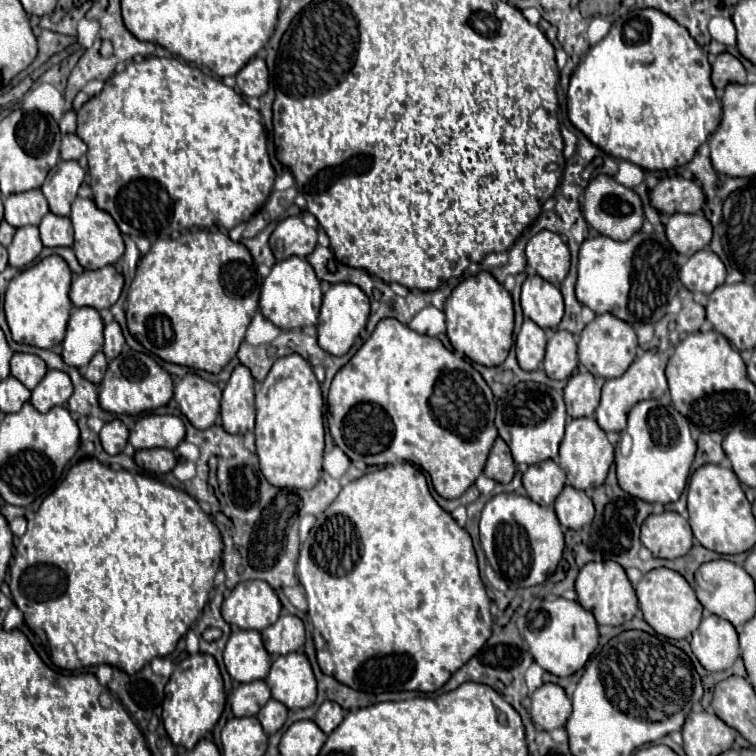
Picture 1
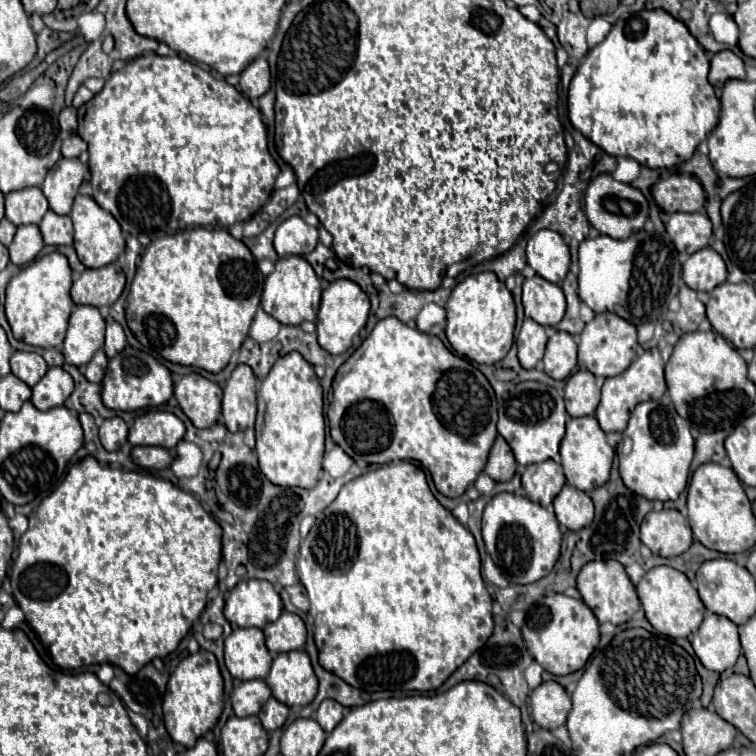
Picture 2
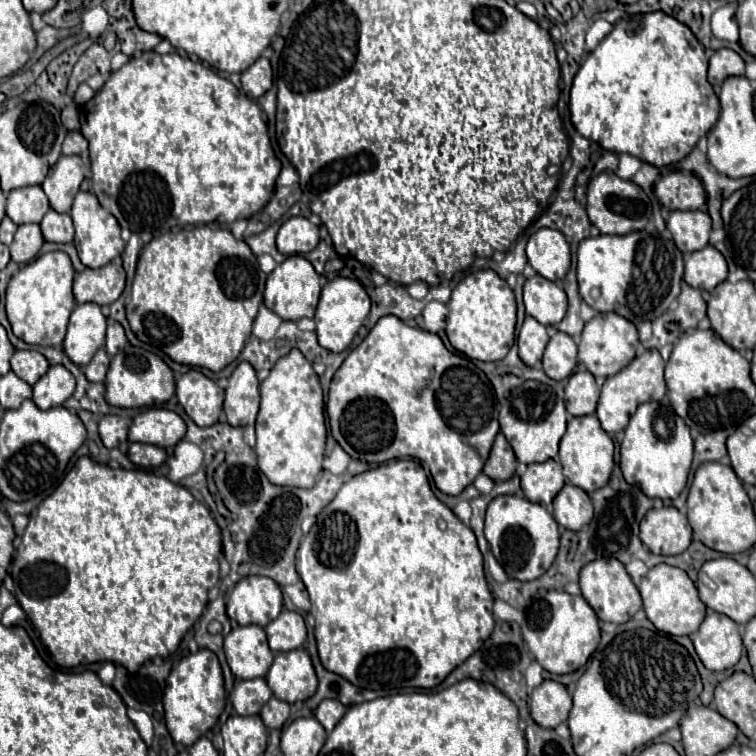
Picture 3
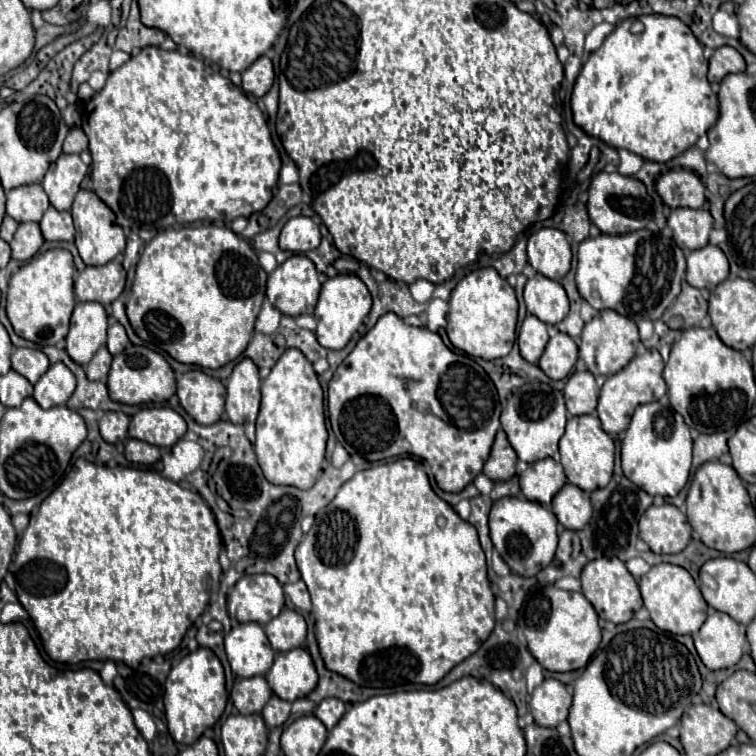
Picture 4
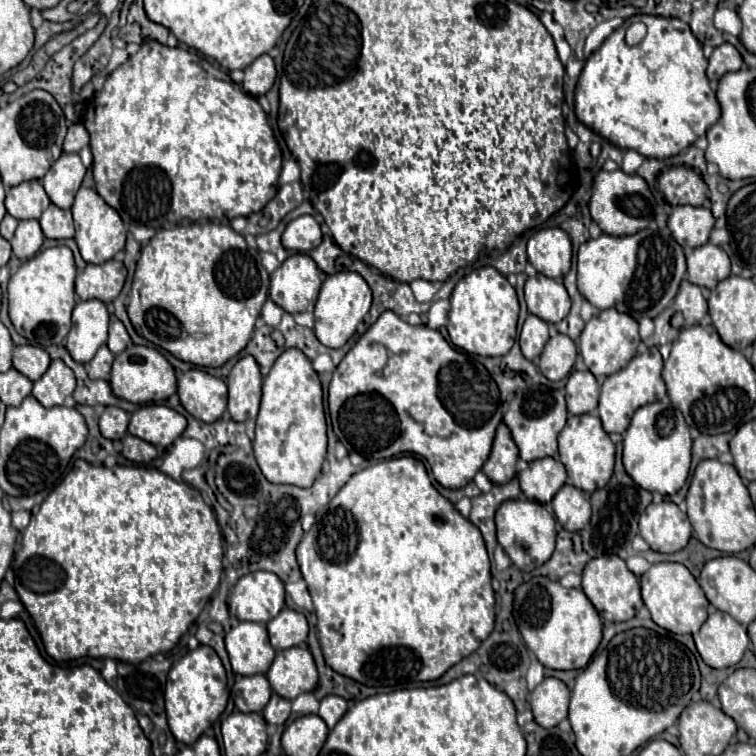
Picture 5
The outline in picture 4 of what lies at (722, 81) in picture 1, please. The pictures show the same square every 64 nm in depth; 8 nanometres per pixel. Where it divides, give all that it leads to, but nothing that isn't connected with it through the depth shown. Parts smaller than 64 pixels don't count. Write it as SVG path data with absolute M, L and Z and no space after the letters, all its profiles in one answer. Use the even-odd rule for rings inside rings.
M720 46L716 48L716 52L710 58L710 70L708 70L708 80L712 84L720 82L726 74L732 72L744 72L746 64L744 58L740 56L738 50L734 50L732 46Z

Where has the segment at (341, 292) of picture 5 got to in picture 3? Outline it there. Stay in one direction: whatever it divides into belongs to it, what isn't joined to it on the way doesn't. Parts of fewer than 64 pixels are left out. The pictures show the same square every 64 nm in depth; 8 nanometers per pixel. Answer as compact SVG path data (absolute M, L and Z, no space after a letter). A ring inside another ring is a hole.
M352 278L330 280L322 288L320 302L318 302L316 314L314 314L316 334L318 334L318 342L322 344L322 348L326 348L330 352L346 350L350 346L354 334L358 332L358 328L364 324L368 312L370 312L370 298L358 280L352 280Z

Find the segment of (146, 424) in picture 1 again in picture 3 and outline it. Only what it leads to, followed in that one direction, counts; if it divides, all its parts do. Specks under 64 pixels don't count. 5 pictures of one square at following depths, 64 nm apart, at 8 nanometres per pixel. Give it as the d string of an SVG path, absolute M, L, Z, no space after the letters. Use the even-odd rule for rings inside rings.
M150 408L134 416L132 426L128 430L128 440L170 448L178 444L184 438L184 434L186 424L176 412L166 408Z

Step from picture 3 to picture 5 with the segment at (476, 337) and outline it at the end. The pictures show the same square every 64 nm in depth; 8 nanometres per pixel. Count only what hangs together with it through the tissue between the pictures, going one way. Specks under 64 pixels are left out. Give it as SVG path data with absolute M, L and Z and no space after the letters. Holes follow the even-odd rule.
M482 266L464 276L452 290L448 334L454 346L478 356L504 356L516 340L518 298L512 284L492 266Z

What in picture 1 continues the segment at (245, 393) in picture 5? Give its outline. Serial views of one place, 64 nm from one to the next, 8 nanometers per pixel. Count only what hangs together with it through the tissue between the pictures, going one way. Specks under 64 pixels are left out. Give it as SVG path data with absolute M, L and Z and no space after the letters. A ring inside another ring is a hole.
M236 366L222 396L222 424L230 434L254 430L254 378L246 366Z

